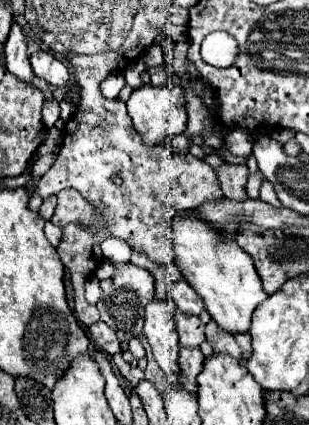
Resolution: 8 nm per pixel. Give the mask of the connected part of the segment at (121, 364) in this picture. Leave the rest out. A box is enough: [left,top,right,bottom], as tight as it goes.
[112,354,144,390]

